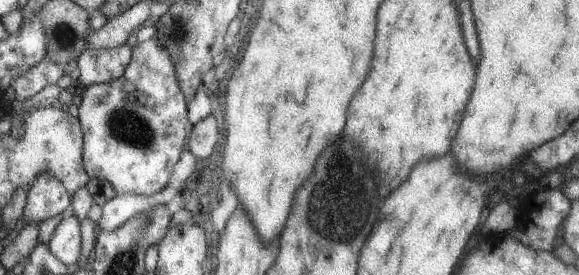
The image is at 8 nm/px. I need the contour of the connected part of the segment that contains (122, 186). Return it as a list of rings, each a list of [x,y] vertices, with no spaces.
[[[153,37],[132,50],[132,59],[120,78],[88,86],[83,91],[78,117],[83,129],[83,166],[90,177],[108,180],[117,194],[154,195],[168,184],[184,150],[188,136],[186,100],[176,78],[176,66],[162,42]]]

